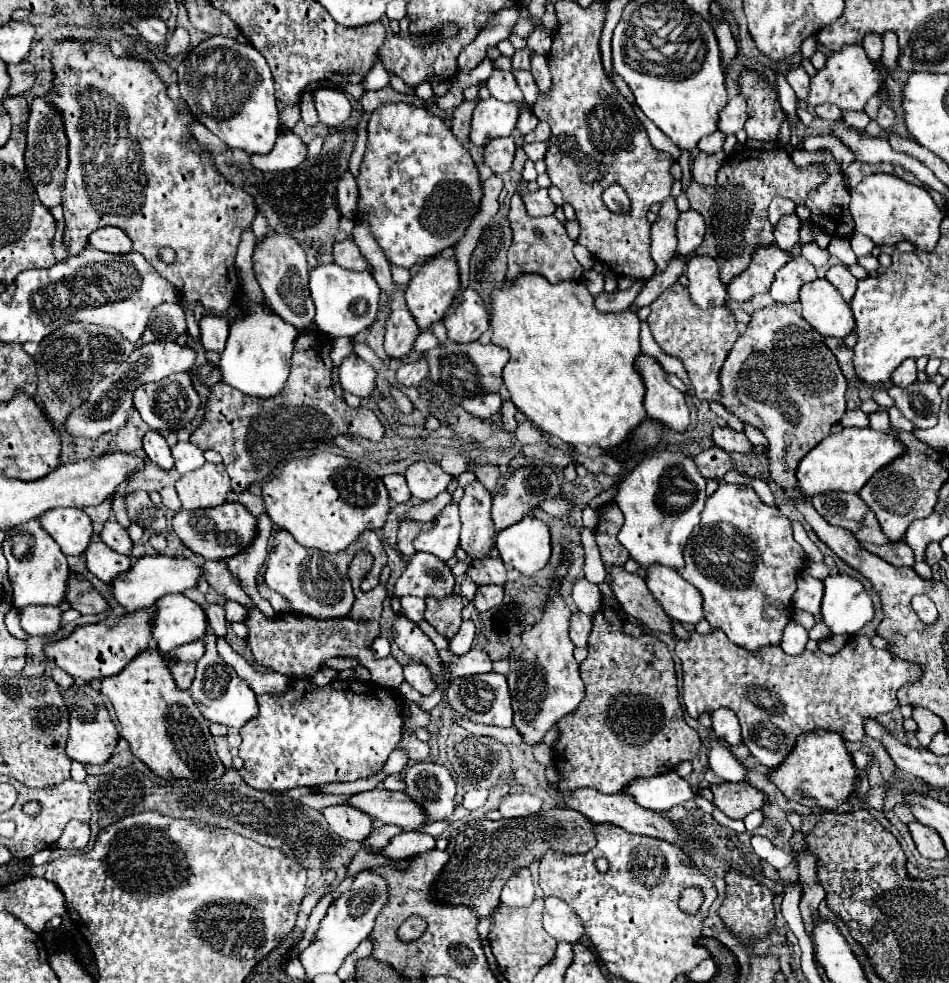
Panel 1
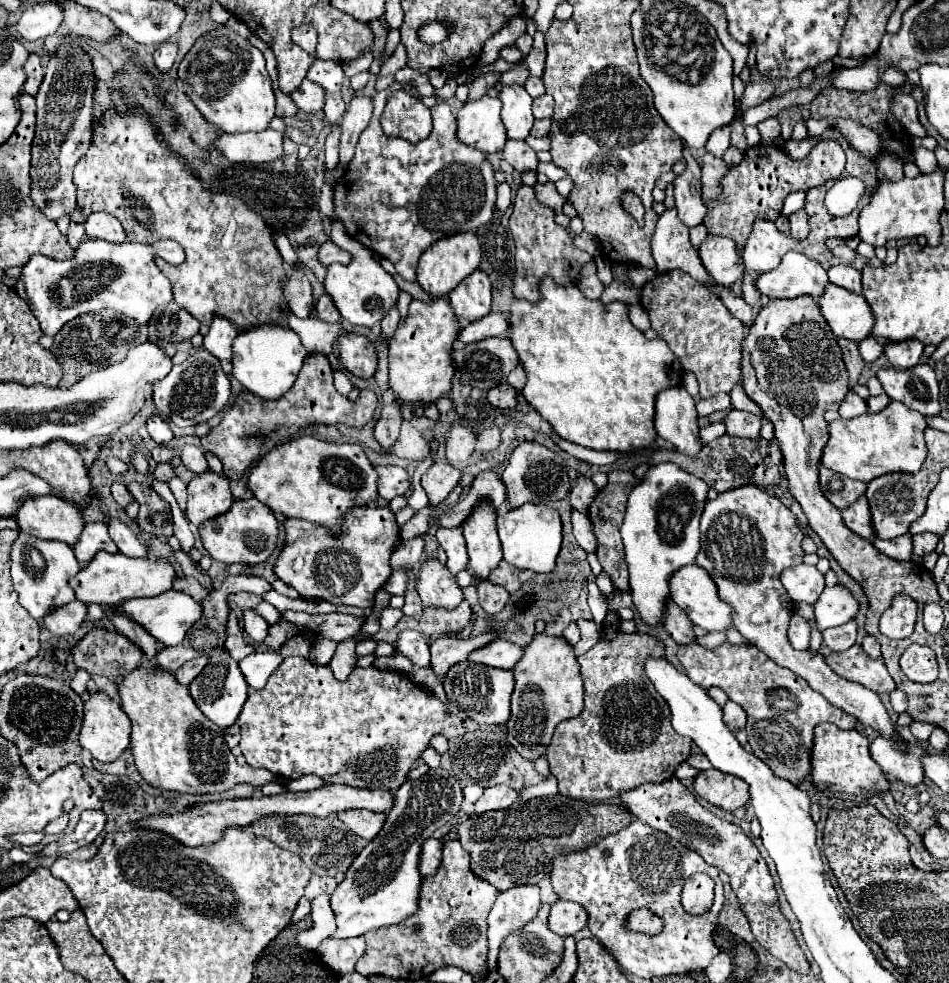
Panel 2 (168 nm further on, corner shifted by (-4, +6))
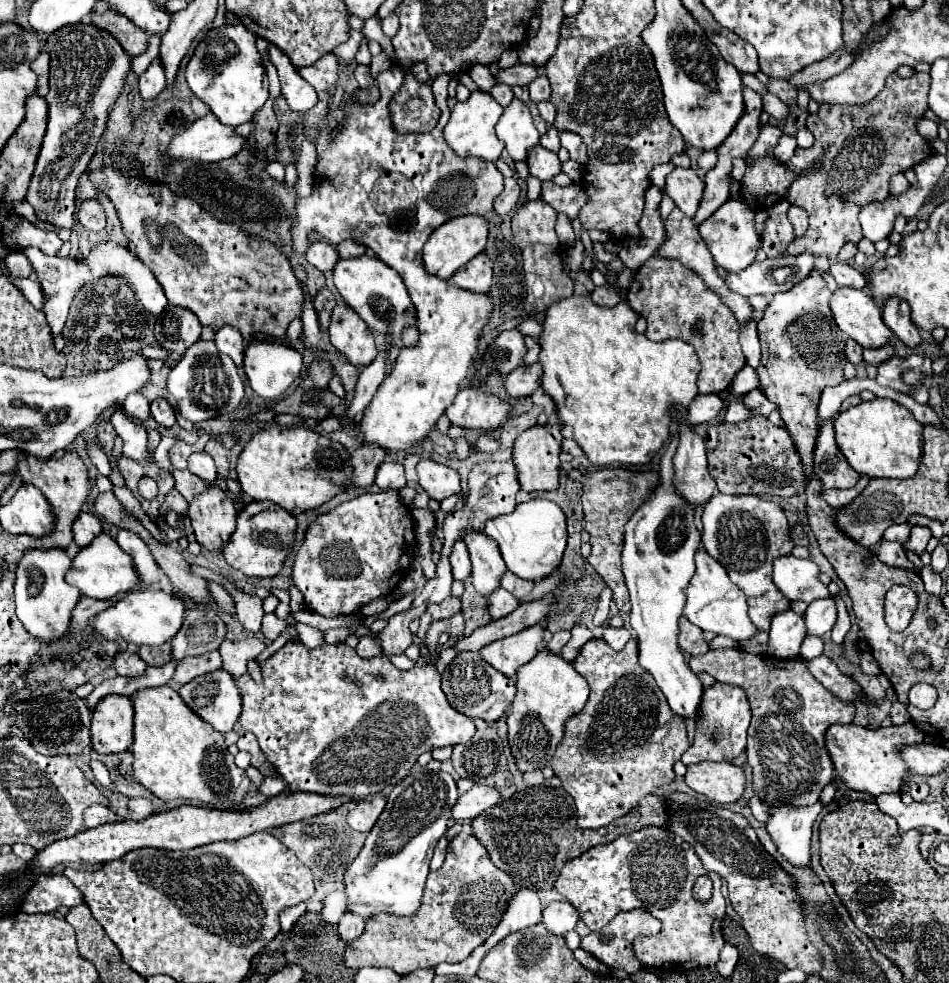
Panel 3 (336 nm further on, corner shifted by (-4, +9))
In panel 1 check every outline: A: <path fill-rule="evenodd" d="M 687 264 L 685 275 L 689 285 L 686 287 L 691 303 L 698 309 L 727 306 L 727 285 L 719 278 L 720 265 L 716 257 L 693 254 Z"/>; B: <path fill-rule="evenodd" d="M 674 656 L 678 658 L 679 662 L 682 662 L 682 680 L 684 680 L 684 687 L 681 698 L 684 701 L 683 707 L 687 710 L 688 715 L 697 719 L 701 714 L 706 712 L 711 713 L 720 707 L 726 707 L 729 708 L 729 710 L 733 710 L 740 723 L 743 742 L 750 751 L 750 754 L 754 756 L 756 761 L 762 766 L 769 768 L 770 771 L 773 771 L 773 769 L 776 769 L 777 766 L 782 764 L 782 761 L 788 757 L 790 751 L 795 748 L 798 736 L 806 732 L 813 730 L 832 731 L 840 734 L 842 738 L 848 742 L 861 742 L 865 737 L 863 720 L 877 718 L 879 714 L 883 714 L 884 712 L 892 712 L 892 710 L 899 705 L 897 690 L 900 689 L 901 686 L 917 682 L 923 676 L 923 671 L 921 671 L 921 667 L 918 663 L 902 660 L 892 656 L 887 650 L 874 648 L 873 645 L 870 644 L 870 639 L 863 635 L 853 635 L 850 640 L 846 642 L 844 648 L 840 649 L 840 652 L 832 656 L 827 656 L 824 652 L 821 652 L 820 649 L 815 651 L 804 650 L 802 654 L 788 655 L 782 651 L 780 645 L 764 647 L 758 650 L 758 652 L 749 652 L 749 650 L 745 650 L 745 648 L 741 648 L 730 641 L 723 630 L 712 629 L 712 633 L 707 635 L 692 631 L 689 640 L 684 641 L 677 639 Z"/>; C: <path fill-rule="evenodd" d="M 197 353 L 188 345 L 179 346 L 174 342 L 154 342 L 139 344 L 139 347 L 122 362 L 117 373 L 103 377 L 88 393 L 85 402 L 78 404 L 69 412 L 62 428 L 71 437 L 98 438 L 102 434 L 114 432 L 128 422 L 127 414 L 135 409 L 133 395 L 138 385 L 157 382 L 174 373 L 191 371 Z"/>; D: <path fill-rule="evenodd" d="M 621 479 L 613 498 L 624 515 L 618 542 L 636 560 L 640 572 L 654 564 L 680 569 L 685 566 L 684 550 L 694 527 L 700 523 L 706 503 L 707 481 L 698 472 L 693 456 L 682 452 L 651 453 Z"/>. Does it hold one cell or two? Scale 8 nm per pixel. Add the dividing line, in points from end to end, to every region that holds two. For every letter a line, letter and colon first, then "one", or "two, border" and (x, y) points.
A: one
B: one
C: one
D: one

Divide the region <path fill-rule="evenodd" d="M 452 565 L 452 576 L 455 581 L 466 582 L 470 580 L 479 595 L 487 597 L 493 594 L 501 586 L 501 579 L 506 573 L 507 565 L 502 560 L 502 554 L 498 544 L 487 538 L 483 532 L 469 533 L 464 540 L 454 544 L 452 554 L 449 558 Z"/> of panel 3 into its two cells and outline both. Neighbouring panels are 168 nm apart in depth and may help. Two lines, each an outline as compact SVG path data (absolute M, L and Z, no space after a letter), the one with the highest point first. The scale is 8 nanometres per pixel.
M483 532L469 533L464 538L469 551L472 572L469 580L479 595L487 597L501 586L507 565L502 560L498 544Z
M463 540L454 544L449 561L452 565L452 576L455 581L466 582L466 580L469 580L472 572L472 565L469 551Z

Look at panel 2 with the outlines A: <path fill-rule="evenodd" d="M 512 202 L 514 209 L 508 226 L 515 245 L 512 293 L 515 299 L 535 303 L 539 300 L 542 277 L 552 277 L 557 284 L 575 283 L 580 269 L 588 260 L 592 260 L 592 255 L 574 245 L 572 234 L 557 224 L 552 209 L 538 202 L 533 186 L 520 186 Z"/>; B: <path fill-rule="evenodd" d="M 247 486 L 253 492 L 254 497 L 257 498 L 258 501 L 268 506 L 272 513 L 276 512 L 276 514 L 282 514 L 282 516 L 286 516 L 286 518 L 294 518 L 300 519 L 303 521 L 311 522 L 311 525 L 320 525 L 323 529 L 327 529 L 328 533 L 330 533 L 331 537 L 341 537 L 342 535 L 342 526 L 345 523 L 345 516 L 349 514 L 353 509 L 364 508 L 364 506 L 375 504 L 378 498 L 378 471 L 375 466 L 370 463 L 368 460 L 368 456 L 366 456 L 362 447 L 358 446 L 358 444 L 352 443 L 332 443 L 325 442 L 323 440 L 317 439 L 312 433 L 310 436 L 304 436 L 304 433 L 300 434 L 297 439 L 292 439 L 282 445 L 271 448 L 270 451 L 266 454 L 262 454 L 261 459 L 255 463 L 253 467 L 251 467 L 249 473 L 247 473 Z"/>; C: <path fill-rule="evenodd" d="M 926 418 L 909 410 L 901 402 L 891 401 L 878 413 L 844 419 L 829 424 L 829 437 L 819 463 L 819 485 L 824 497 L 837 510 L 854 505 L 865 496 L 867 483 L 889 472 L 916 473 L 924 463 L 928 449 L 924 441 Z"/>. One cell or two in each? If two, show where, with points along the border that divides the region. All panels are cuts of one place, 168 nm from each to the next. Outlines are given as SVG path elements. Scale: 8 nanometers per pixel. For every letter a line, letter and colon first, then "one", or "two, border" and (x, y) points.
A: one
B: one
C: two, border (819, 467), (831, 469), (845, 477), (866, 483)

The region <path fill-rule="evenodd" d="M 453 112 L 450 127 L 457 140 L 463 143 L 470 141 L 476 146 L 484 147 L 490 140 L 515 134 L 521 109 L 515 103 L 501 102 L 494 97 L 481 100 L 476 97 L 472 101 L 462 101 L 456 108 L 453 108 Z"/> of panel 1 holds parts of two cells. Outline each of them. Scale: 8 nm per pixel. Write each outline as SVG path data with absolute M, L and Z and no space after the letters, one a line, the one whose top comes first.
M476 97L472 101L462 101L456 108L453 108L453 114L451 117L451 132L456 135L459 142L468 143L469 133L471 126L471 118L474 110L477 108L479 97Z
M481 99L472 114L469 141L484 147L490 140L514 135L520 112L515 103Z

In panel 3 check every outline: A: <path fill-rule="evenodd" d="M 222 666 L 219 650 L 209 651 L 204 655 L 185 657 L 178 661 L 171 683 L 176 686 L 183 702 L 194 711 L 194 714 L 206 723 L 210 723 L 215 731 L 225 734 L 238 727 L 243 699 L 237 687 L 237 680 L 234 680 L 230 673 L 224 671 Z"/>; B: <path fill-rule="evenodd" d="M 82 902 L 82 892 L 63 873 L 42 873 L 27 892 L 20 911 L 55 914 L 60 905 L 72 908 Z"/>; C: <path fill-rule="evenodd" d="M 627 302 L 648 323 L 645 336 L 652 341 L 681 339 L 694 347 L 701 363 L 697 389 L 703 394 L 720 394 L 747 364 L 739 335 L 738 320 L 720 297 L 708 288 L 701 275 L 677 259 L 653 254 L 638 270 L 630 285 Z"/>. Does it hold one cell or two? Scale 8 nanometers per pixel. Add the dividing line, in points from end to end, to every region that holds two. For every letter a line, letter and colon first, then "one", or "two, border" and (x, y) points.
A: two, border (220, 667), (218, 670), (200, 674), (186, 684), (176, 687)
B: one
C: one

